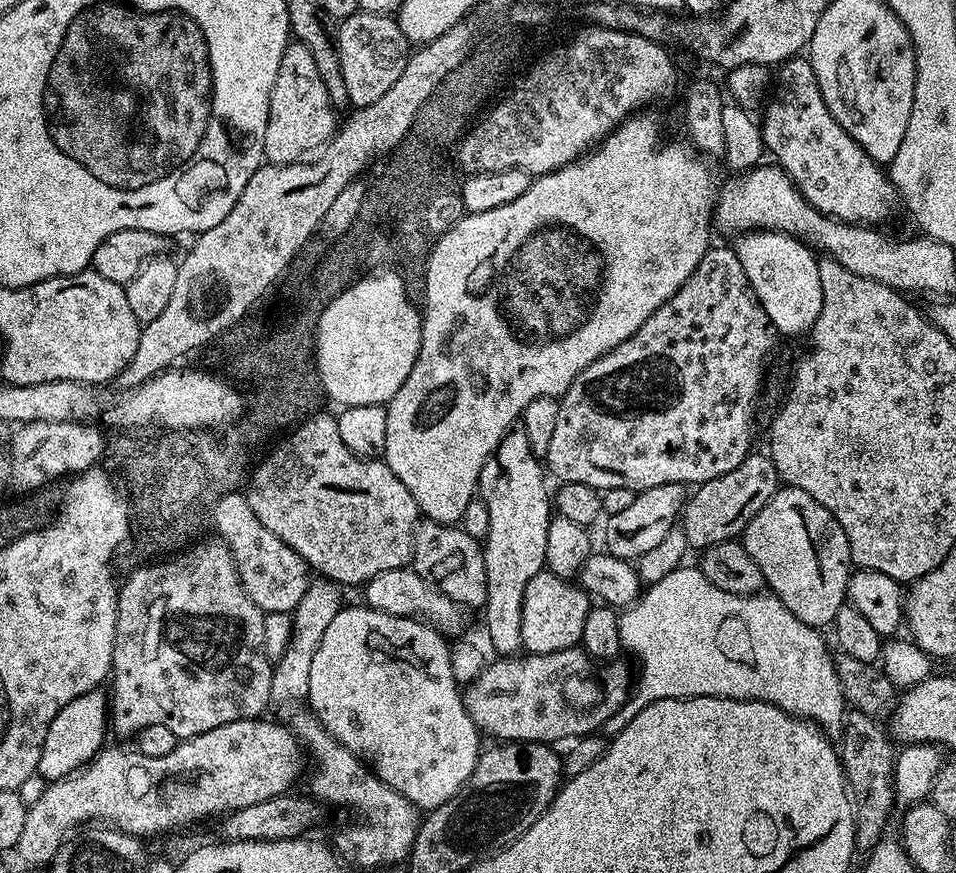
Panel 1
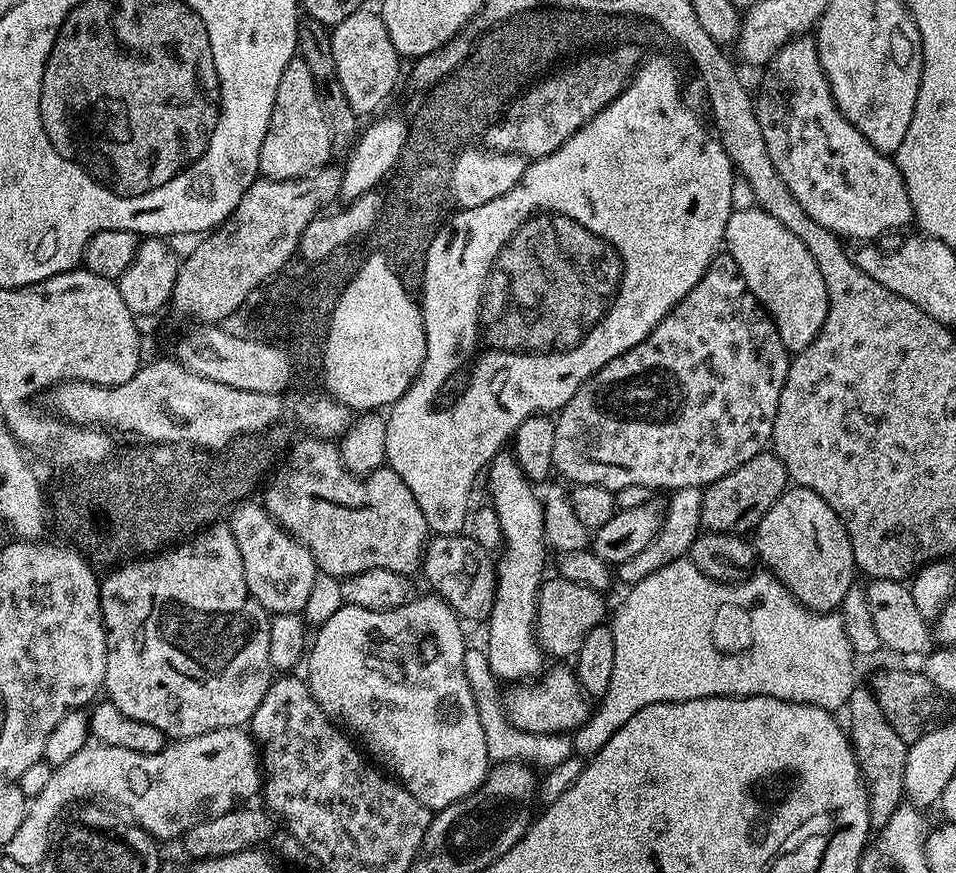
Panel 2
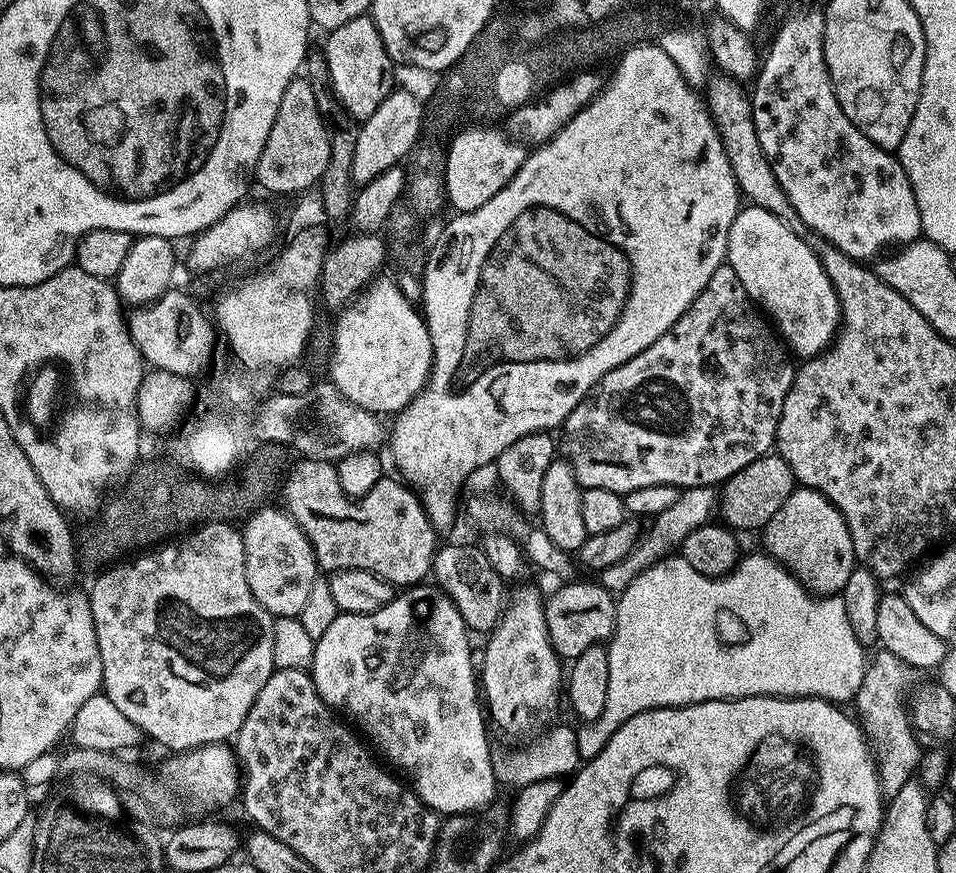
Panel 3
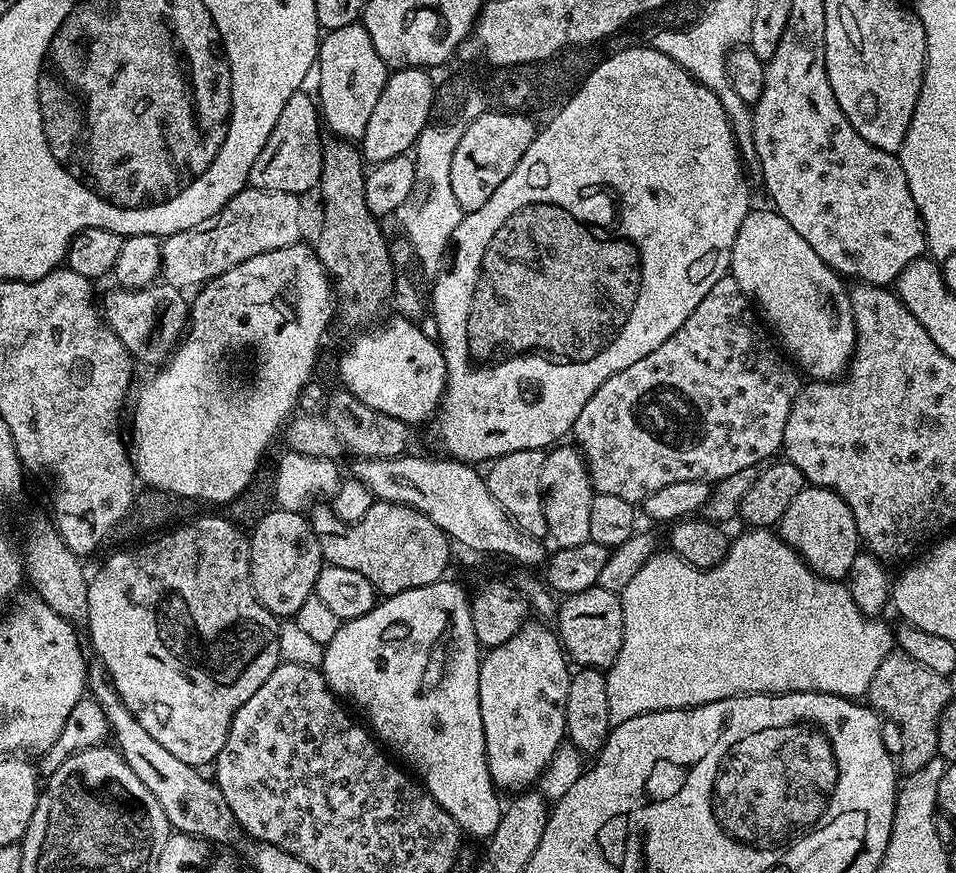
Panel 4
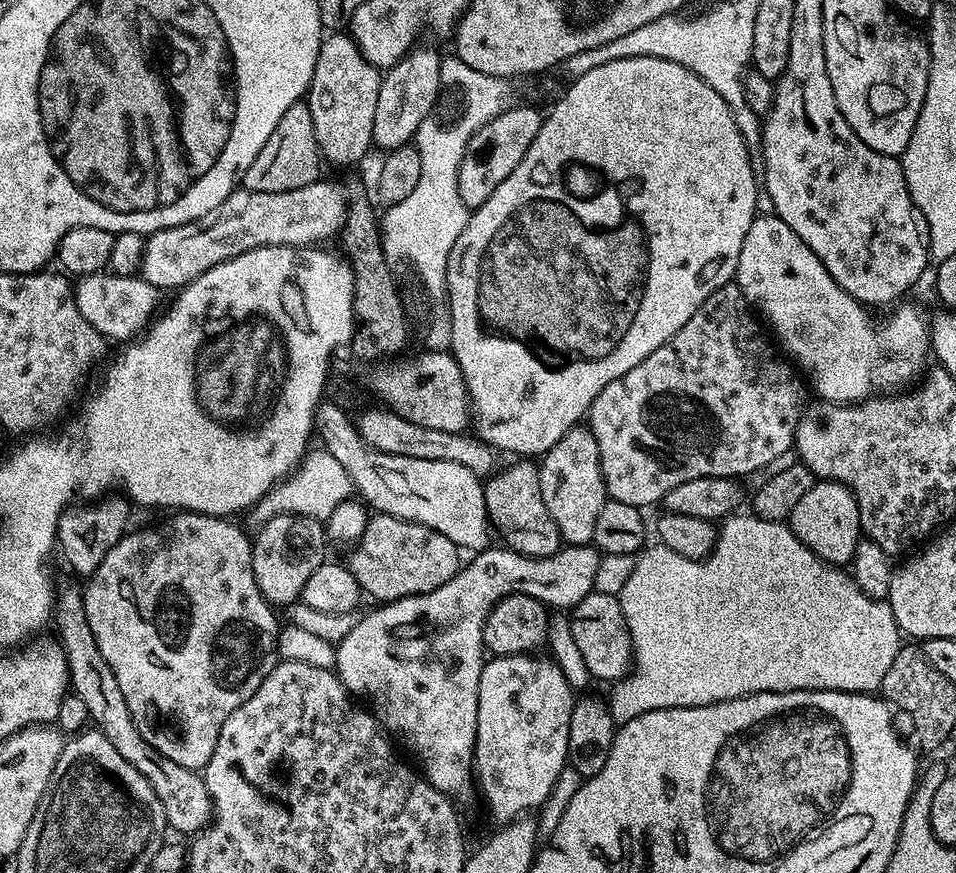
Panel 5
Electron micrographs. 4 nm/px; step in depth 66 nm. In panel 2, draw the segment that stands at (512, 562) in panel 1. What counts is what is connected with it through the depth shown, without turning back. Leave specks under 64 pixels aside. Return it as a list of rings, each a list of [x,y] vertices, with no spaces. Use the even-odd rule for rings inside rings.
[[[502,450],[486,469],[488,476],[488,492],[492,495],[490,504],[495,508],[501,530],[504,535],[502,551],[499,553],[496,565],[496,601],[490,610],[486,627],[488,627],[488,644],[486,651],[490,658],[490,670],[494,670],[497,681],[500,682],[528,682],[539,677],[545,671],[545,653],[540,651],[540,644],[536,640],[536,618],[538,615],[538,601],[540,586],[546,579],[544,573],[544,506],[541,497],[536,497],[533,481],[527,480],[518,466],[516,457],[511,451]]]

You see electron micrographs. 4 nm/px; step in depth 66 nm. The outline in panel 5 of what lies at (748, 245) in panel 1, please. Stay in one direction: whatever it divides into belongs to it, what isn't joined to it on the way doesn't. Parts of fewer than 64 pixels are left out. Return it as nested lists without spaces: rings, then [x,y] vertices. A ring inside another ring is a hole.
[[[757,215],[750,230],[746,230],[746,242],[742,242],[742,254],[738,254],[734,283],[766,324],[768,319],[767,327],[776,331],[775,339],[779,347],[795,361],[805,377],[808,375],[812,379],[821,401],[859,404],[877,394],[903,389],[907,385],[904,383],[911,376],[919,377],[929,363],[930,324],[926,316],[916,308],[897,307],[897,312],[889,320],[872,320],[868,313],[871,311],[846,294],[846,290],[842,290],[834,278],[830,278],[826,266],[822,266],[814,250],[810,250],[810,246],[806,246],[806,242],[802,242],[802,238],[798,238],[798,234],[794,234],[794,230],[790,230],[790,226],[786,226],[778,215]]]

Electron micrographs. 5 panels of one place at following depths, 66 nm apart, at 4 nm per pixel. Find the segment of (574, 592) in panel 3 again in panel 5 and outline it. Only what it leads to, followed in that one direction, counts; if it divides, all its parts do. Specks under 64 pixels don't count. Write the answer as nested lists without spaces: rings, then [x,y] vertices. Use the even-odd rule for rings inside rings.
[[[593,591],[570,612],[572,632],[589,674],[597,681],[615,682],[624,679],[632,666],[632,639],[622,614],[619,599],[610,594]]]

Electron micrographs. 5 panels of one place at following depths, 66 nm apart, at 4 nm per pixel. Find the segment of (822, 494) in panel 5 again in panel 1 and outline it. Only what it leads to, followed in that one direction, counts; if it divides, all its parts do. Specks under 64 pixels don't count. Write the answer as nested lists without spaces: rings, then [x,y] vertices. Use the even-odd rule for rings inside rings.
[[[781,487],[742,533],[746,554],[754,558],[771,595],[784,603],[786,610],[811,628],[831,625],[848,599],[848,580],[854,565],[850,542],[826,506],[818,506],[806,490]]]

